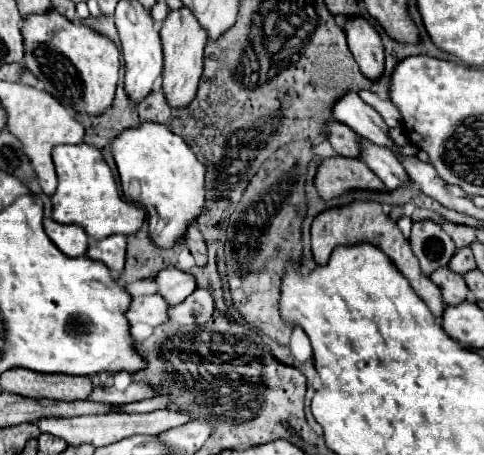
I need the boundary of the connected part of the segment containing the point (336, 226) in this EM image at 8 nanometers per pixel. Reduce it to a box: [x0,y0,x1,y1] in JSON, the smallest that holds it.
[311,202,445,318]

